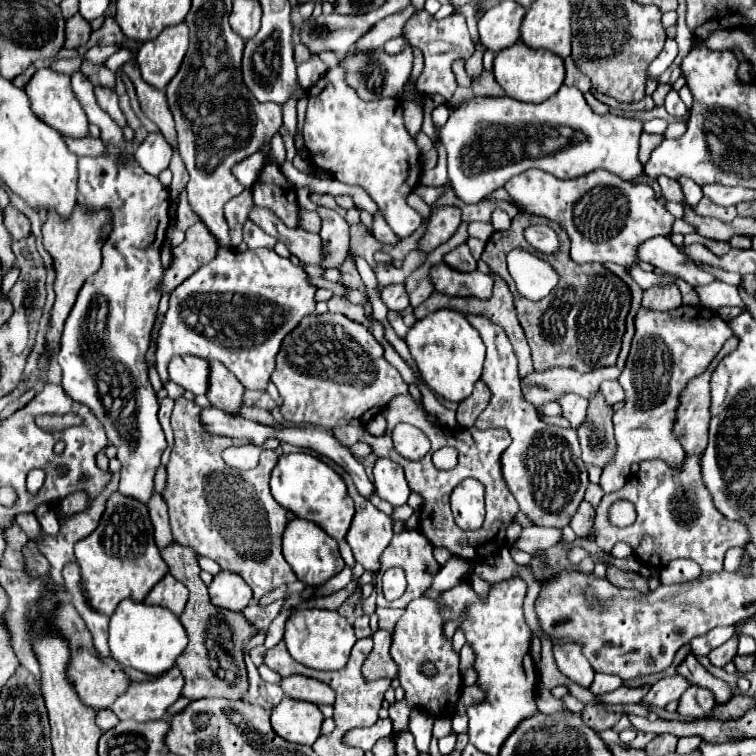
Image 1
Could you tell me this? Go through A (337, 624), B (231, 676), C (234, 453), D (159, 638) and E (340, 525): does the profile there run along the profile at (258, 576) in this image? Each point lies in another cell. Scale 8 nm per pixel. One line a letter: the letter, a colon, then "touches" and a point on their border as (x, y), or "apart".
A: apart
B: touches (186, 546)
C: touches (241, 469)
D: apart
E: touches (271, 492)

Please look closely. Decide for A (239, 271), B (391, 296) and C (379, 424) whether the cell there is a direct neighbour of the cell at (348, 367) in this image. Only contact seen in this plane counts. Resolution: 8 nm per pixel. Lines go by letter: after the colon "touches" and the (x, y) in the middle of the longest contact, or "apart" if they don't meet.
A: touches (283, 340)
B: apart
C: touches (372, 417)

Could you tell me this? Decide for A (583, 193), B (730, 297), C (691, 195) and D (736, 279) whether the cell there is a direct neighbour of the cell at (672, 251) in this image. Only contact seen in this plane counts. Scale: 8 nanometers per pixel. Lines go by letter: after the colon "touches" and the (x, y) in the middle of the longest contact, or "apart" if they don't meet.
A: touches (646, 241)
B: touches (705, 284)
C: apart
D: touches (706, 271)

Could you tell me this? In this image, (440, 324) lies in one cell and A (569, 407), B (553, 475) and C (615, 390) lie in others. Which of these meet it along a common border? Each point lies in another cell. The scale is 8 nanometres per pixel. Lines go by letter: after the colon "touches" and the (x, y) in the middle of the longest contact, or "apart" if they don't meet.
A: apart
B: touches (481, 341)
C: apart

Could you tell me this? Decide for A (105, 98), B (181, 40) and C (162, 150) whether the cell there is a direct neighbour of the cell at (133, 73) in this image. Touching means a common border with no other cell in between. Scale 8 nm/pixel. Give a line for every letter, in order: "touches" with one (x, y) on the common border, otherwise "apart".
A: apart
B: touches (144, 79)
C: touches (165, 140)

